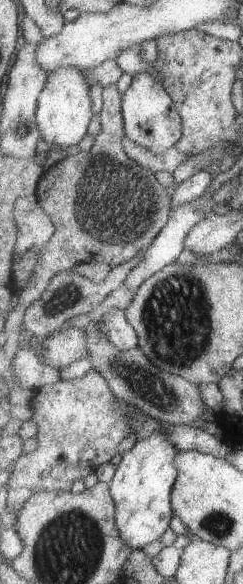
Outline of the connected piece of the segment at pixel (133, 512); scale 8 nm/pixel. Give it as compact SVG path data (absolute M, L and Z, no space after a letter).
M158 430L151 437L137 440L129 452L123 453L115 475L108 484L117 505L118 530L133 551L143 553L146 545L159 541L170 529L170 519L175 516L171 498L179 475L175 462L179 453L169 435Z

